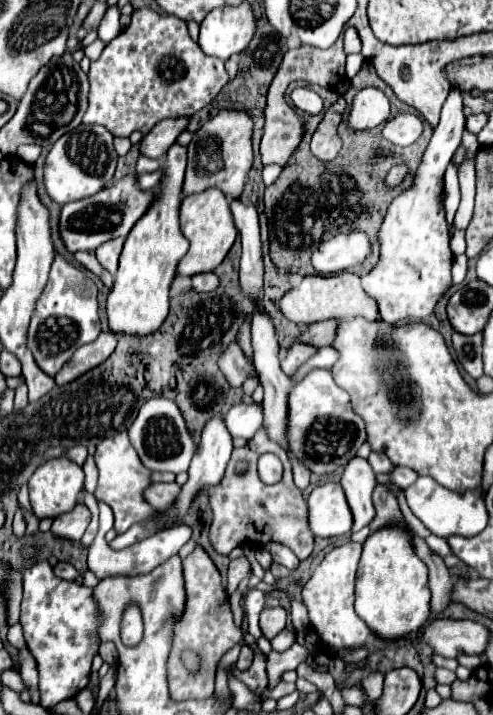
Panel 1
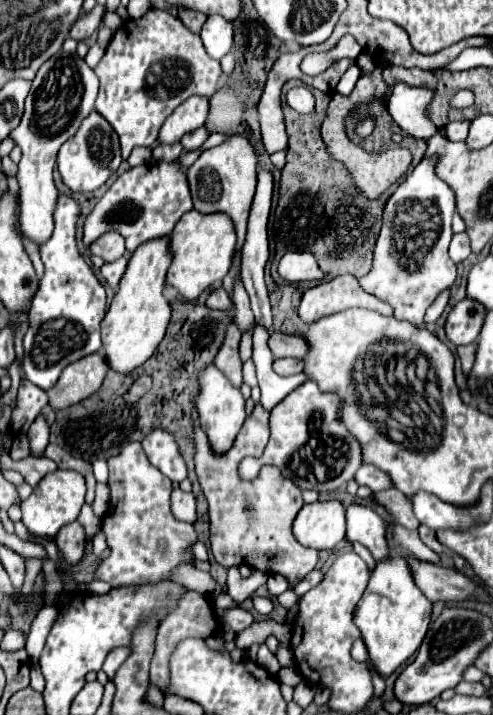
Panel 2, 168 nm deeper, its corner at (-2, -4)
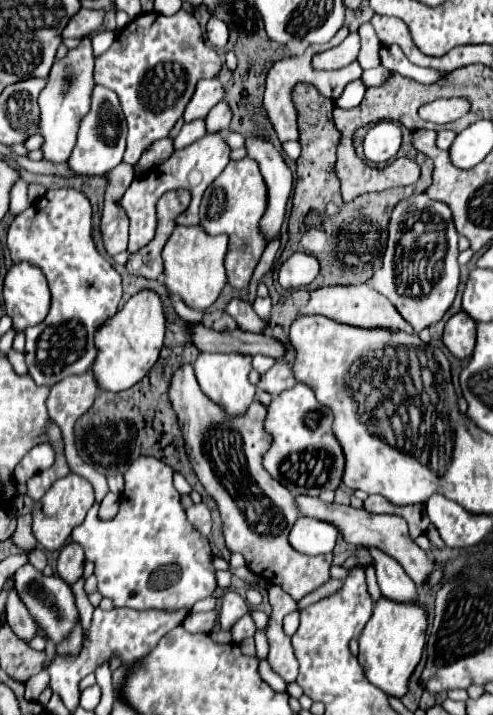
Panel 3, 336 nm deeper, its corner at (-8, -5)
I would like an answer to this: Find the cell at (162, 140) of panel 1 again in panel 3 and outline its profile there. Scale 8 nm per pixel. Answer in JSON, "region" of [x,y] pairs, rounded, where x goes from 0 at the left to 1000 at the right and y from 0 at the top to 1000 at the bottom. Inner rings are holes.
{"region":[[[440,108],[432,110],[408,110],[400,116],[400,124],[391,130],[391,138],[383,141],[379,152],[375,152],[375,172],[391,169],[391,166],[404,166],[404,164],[420,164],[420,158],[428,155],[432,147],[440,147],[456,133],[456,124],[452,119],[444,116]]]}

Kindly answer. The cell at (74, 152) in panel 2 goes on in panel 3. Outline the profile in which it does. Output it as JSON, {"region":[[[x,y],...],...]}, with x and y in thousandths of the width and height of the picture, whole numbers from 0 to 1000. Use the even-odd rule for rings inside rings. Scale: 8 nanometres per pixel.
{"region":[[[193,119],[189,136],[185,136],[185,155],[164,166],[156,200],[140,220],[140,234],[152,242],[164,245],[213,245],[229,234],[237,234],[254,214],[254,194],[258,194],[258,169],[245,152],[245,144],[237,141],[237,130],[225,124],[213,124],[205,119]]]}

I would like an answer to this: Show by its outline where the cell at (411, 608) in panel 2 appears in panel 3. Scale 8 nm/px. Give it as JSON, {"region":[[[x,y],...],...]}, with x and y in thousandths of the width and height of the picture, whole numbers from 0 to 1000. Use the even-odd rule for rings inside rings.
{"region":[[[773,835],[761,843],[757,863],[740,874],[728,891],[728,930],[740,938],[740,947],[781,966],[789,975],[817,975],[830,966],[830,950],[854,922],[862,905],[866,860],[854,843],[801,843]]]}

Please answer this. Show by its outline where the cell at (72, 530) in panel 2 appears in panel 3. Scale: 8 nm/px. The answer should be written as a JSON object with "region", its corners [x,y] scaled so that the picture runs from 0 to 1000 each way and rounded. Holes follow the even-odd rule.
{"region":[[[136,759],[124,768],[124,776],[116,782],[116,801],[120,801],[120,807],[136,818],[148,818],[168,804],[168,790],[172,790],[172,776],[168,776],[164,762]]]}

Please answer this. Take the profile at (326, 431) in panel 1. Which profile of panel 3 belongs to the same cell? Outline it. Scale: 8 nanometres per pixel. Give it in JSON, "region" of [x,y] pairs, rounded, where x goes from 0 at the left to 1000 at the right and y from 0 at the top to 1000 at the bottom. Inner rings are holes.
{"region":[[[602,536],[562,552],[546,564],[538,583],[538,603],[550,608],[550,625],[533,639],[538,659],[598,692],[647,695],[651,687],[680,687],[692,678],[700,642],[680,608],[671,606],[671,592],[675,578],[639,558],[623,538]]]}

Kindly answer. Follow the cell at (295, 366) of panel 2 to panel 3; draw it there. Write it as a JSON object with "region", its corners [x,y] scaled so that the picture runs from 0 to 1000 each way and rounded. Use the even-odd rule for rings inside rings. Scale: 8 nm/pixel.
{"region":[[[562,505],[542,522],[529,524],[521,541],[550,550],[550,552],[566,552],[578,544],[590,544],[598,538],[598,527],[590,519],[590,510],[582,510],[578,505]]]}

